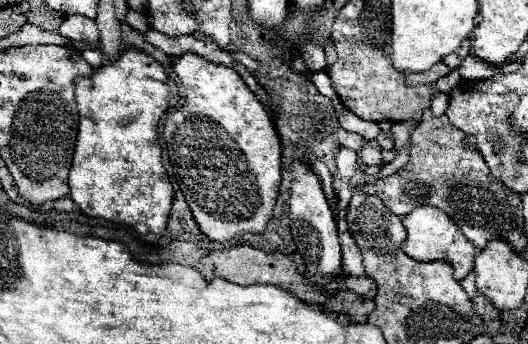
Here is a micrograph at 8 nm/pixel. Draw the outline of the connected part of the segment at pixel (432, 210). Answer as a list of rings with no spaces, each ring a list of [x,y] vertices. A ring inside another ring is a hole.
[[[418,206],[408,216],[404,216],[404,228],[406,228],[406,240],[402,244],[402,250],[412,256],[414,260],[432,262],[432,260],[444,260],[450,262],[454,268],[454,278],[462,280],[468,276],[468,272],[474,268],[474,256],[476,248],[472,242],[460,234],[460,228],[444,214],[444,210],[436,206]]]

